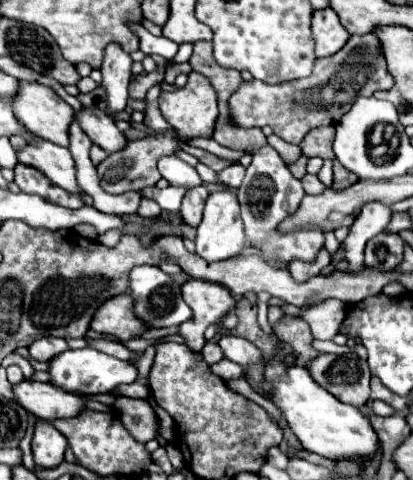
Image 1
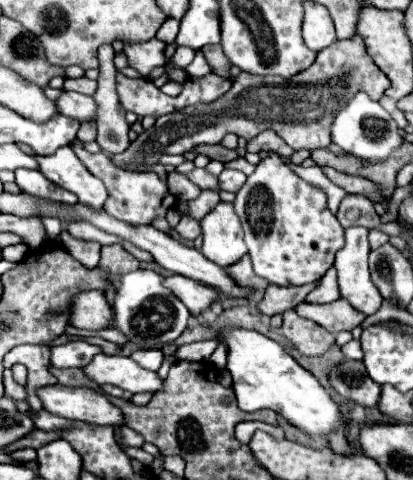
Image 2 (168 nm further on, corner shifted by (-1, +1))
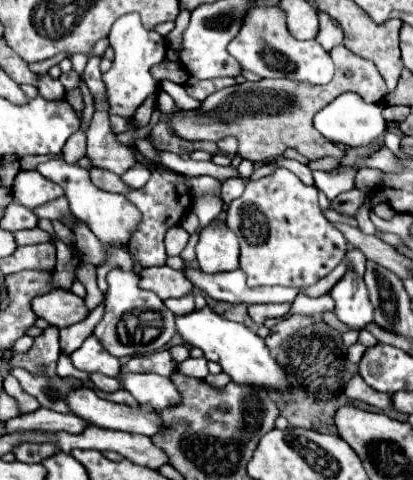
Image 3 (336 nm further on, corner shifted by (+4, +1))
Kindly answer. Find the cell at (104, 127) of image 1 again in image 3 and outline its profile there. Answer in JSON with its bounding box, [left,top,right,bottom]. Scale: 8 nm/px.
[35,72,65,100]

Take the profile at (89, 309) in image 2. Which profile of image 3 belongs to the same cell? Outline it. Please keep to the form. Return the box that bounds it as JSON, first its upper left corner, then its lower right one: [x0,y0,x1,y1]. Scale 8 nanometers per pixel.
[31,288,89,328]

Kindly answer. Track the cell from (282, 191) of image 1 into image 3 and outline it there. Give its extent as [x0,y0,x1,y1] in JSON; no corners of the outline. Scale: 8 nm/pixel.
[225,170,347,286]

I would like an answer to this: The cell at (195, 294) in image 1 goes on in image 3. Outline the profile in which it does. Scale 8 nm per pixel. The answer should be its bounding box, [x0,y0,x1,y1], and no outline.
[139,266,193,300]

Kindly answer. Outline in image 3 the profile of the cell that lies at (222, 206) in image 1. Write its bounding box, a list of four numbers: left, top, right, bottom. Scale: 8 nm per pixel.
[197,222,239,274]

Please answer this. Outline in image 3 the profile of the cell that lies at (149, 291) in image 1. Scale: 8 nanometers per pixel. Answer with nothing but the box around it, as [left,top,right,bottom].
[93,270,175,358]

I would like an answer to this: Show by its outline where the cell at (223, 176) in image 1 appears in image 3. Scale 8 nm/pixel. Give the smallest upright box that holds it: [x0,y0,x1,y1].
[221,178,245,206]

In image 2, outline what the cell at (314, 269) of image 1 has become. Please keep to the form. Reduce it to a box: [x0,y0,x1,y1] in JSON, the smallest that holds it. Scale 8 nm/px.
[258,280,320,316]

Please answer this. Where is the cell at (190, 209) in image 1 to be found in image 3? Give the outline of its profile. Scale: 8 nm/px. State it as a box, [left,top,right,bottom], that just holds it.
[165,226,189,256]

